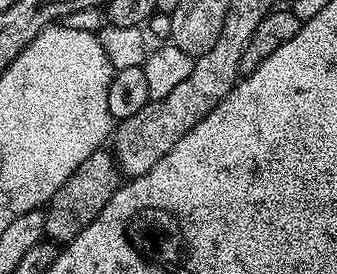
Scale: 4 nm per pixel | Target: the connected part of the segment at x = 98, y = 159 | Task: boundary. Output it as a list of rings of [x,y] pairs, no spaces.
[[[107,149],[89,153],[89,157],[85,157],[85,161],[81,161],[81,165],[77,165],[77,169],[69,177],[69,181],[65,181],[65,185],[61,185],[61,189],[57,189],[57,193],[47,204],[44,236],[59,245],[71,243],[81,233],[81,229],[90,225],[99,216],[101,209],[105,209],[105,205],[109,205],[113,193],[117,193],[120,186],[121,172],[114,154]]]

